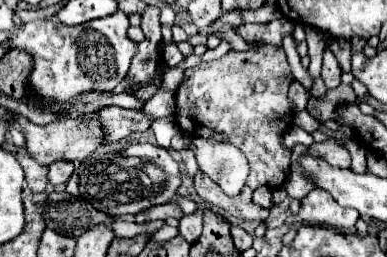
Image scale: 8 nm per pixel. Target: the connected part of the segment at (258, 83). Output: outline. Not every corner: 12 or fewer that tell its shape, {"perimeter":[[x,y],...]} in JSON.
{"perimeter":[[231,49],[185,71],[177,117],[251,165],[235,197],[203,171],[205,203],[267,219],[251,195],[291,173],[285,51]]}

